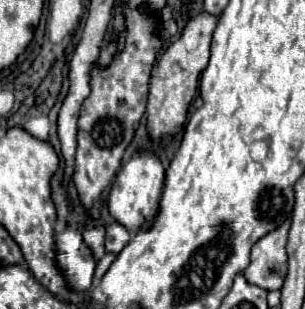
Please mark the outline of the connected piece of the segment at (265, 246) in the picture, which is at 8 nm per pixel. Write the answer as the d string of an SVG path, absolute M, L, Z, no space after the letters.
M289 219L277 227L275 231L261 237L253 249L251 249L251 263L243 271L243 277L267 291L281 289L285 275L287 275L287 231L289 231Z

